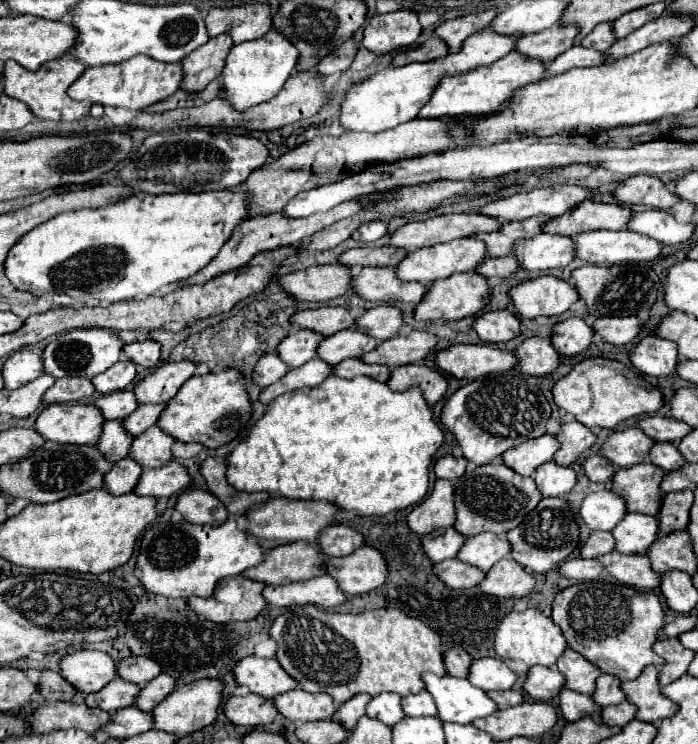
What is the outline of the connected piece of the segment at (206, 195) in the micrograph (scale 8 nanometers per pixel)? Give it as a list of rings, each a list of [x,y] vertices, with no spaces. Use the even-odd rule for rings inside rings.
[[[217,190],[159,196],[137,192],[113,206],[65,212],[33,228],[9,250],[5,276],[19,290],[63,292],[101,304],[149,296],[161,286],[187,280],[205,268],[233,230],[245,222],[247,208],[245,190]]]

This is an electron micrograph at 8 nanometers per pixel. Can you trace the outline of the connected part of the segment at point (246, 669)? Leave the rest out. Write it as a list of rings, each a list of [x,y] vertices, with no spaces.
[[[247,656],[233,668],[233,672],[241,686],[247,686],[253,694],[259,694],[263,698],[275,698],[277,694],[299,688],[275,658],[265,660],[259,656]]]

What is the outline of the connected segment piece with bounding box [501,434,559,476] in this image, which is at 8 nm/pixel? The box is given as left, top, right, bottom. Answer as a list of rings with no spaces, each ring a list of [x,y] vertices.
[[[545,434],[535,440],[525,440],[513,450],[507,450],[501,458],[503,462],[513,468],[521,476],[533,476],[537,466],[553,460],[555,452],[559,450],[557,438],[553,434]]]

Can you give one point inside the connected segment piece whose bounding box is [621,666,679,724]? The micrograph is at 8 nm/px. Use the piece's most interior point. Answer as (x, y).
(645, 692)

